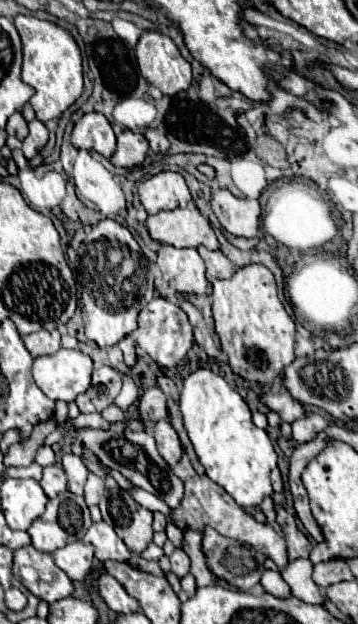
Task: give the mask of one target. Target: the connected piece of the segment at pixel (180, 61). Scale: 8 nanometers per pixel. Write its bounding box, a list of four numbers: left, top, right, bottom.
[137,30,191,96]

